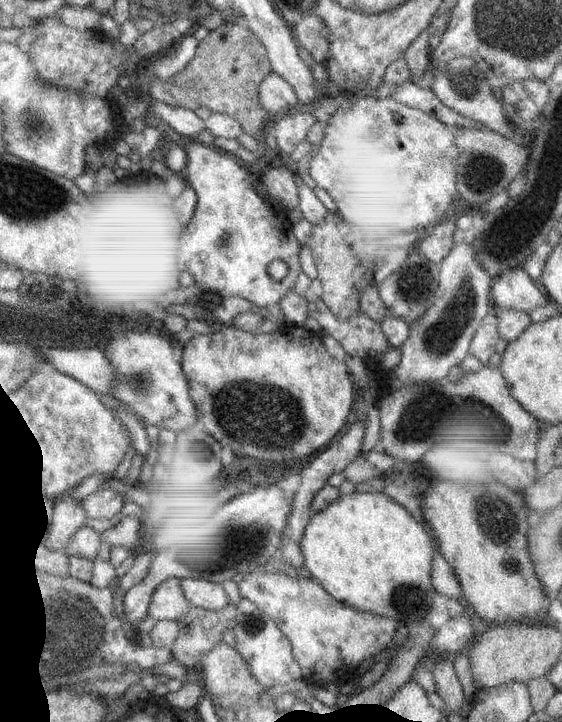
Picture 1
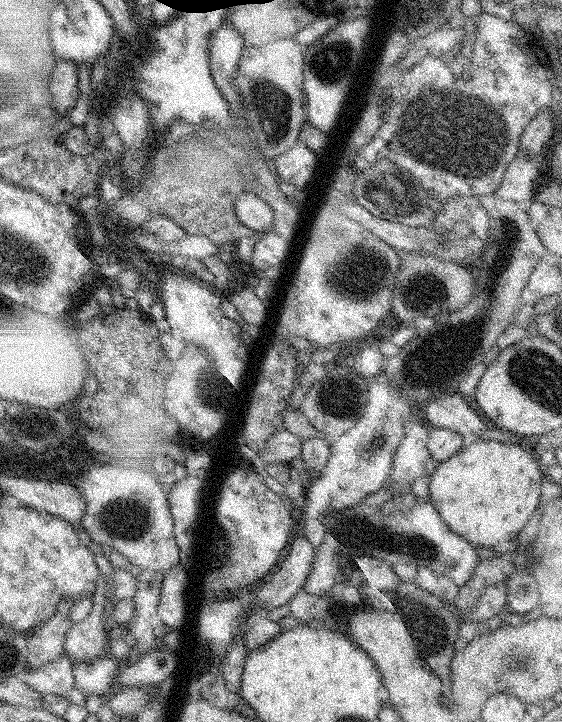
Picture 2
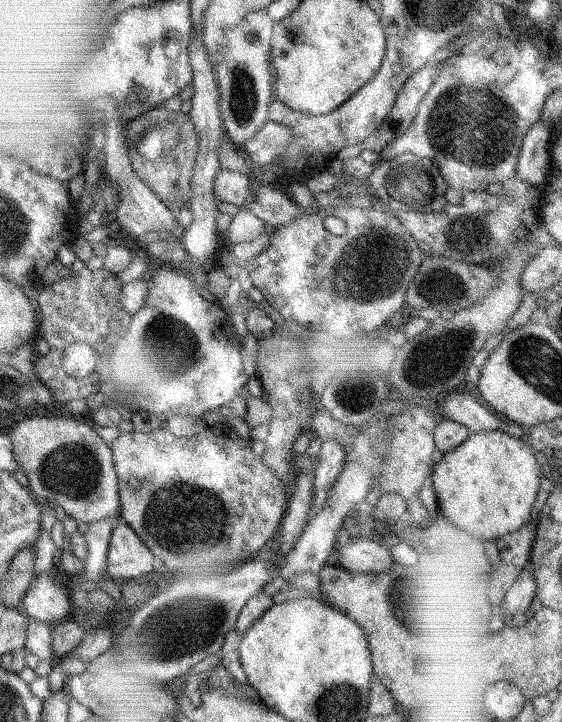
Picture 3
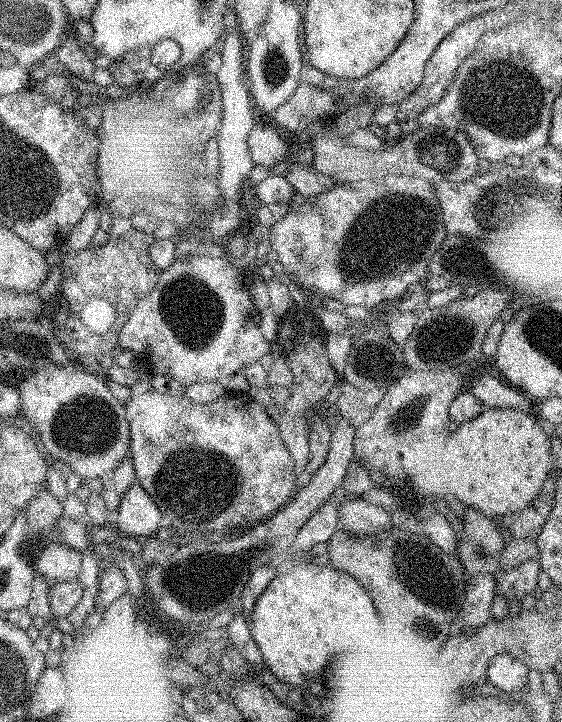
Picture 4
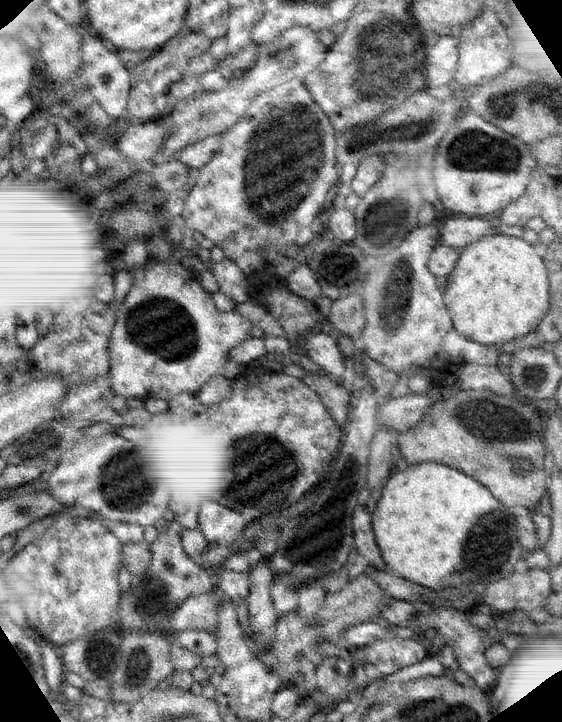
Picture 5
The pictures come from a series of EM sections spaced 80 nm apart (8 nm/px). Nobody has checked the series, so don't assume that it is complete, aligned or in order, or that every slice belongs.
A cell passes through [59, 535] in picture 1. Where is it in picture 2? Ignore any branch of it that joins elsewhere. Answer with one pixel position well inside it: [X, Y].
[45, 643]

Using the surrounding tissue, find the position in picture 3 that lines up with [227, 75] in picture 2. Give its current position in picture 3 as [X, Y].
[198, 51]

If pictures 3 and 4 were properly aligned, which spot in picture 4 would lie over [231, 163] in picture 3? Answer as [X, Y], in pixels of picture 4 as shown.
[256, 126]

